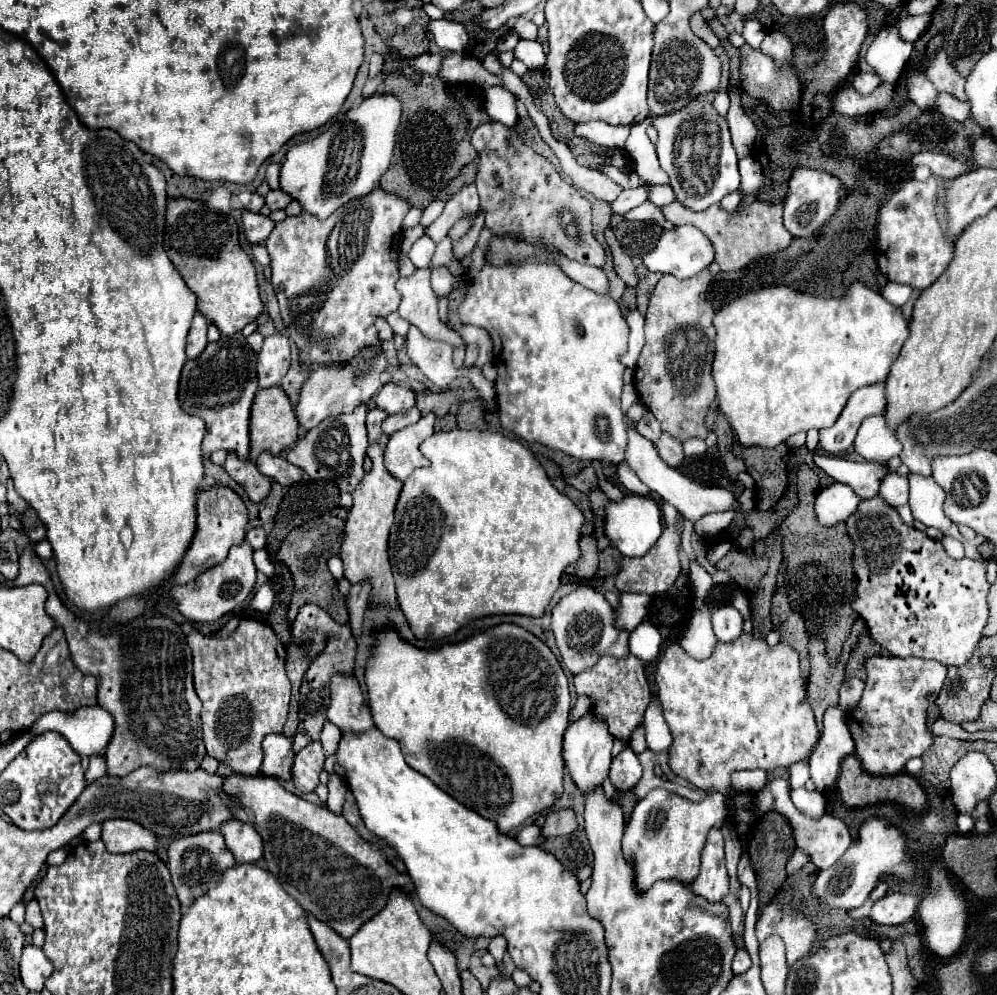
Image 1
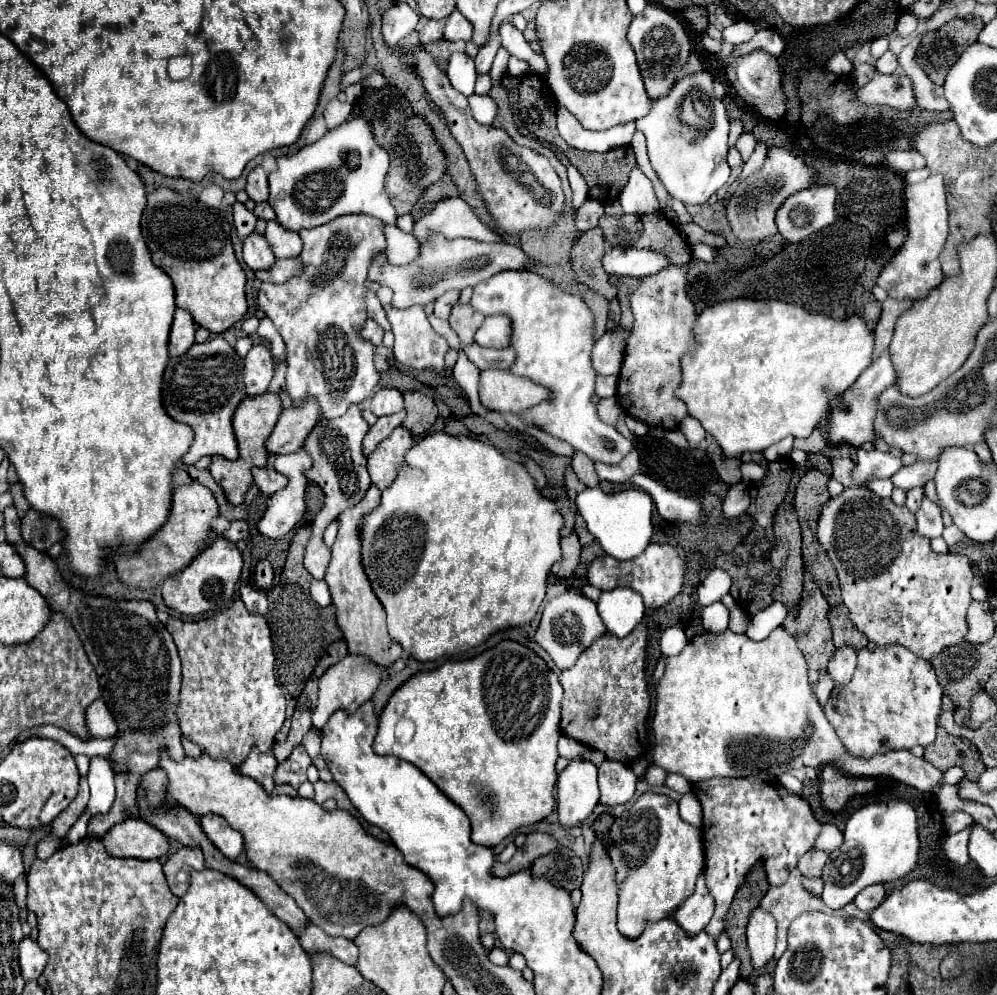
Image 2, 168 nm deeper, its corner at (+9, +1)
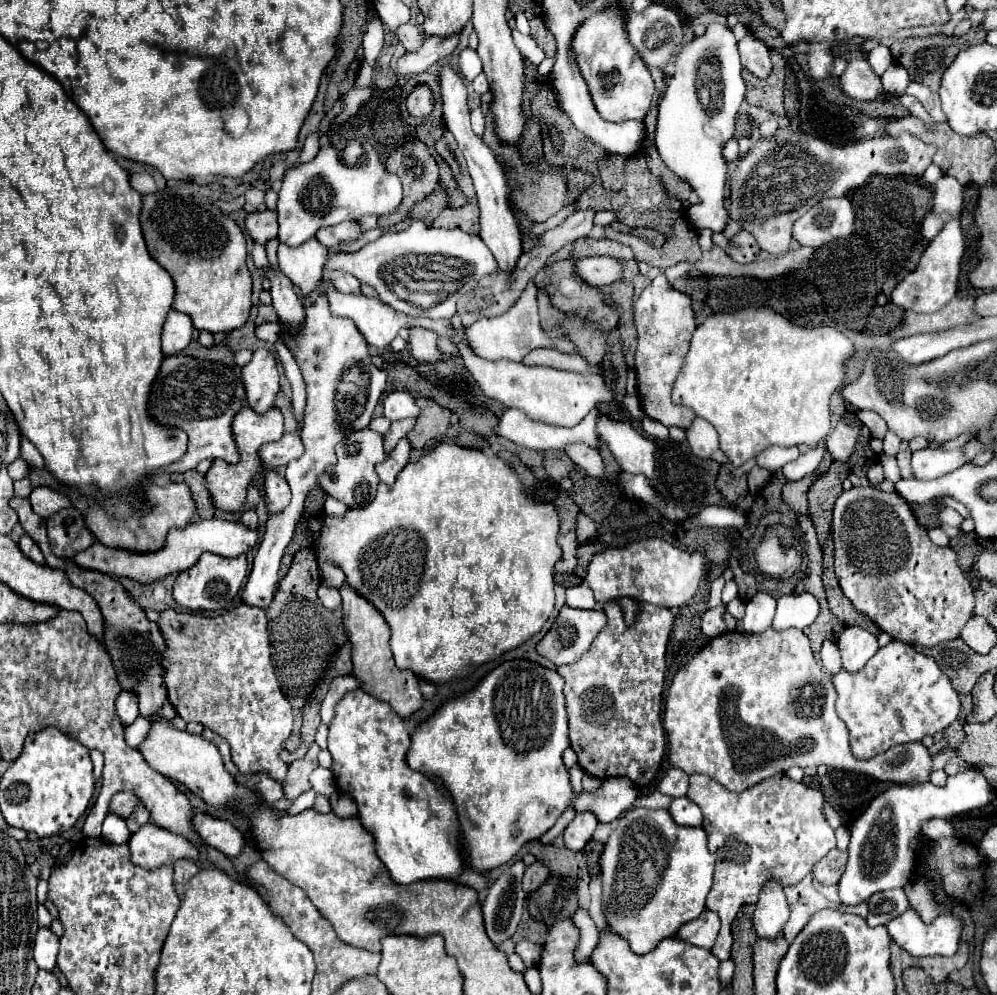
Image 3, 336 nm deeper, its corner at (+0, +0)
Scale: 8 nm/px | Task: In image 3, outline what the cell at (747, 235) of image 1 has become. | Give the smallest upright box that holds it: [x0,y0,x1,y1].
[731,128,935,254]

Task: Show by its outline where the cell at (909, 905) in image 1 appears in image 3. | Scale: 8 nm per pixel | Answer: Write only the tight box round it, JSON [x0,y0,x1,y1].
[887,906,965,956]

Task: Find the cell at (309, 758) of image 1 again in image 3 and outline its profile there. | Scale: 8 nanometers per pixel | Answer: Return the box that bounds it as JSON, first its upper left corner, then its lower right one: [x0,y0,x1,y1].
[283,744,321,800]

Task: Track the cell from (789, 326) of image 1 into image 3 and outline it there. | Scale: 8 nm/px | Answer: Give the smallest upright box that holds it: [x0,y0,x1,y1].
[673,308,857,466]

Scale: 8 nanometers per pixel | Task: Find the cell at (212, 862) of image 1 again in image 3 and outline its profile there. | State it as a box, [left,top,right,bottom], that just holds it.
[173,860,199,896]

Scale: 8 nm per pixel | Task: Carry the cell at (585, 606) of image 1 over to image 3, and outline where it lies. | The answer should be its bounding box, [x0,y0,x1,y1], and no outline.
[537,606,605,664]

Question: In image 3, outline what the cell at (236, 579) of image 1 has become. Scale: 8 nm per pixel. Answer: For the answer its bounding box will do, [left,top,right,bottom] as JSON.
[173,552,247,610]

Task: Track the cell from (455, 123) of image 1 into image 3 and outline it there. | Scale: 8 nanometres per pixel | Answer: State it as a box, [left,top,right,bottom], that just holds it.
[379,140,439,228]

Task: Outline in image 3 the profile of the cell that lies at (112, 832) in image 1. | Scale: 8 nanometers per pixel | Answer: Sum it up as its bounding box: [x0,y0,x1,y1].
[129,824,199,868]

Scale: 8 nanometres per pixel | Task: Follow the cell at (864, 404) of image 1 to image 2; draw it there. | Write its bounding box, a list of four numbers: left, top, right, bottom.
[828,351,896,447]

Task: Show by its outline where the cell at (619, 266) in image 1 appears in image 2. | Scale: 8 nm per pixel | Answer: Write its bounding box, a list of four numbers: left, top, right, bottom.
[572,229,616,301]

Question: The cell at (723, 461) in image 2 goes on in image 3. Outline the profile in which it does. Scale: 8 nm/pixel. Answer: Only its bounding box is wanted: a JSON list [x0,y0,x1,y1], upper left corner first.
[717,464,747,504]

